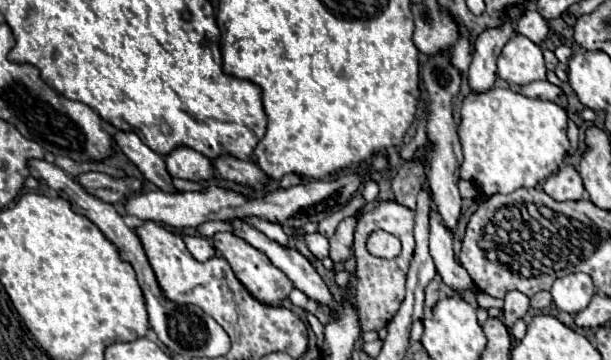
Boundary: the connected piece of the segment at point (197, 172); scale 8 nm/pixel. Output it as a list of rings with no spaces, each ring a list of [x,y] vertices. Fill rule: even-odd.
[[[175,148],[171,154],[165,156],[165,162],[173,178],[195,182],[211,182],[217,178],[213,162],[191,148]]]

